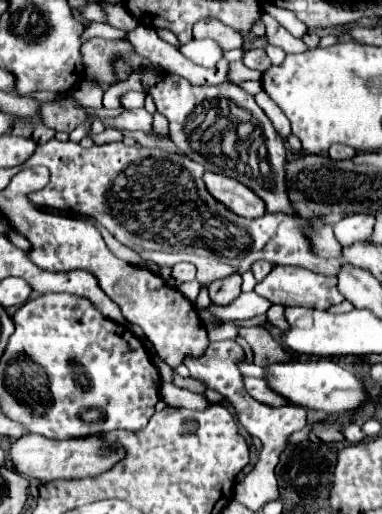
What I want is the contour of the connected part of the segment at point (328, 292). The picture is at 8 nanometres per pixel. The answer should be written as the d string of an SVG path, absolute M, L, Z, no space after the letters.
M274 266L272 272L254 286L254 292L268 298L272 304L284 306L304 306L304 308L320 308L326 310L332 304L340 304L344 296L336 288L336 278L316 274L308 268L292 268L292 266Z

